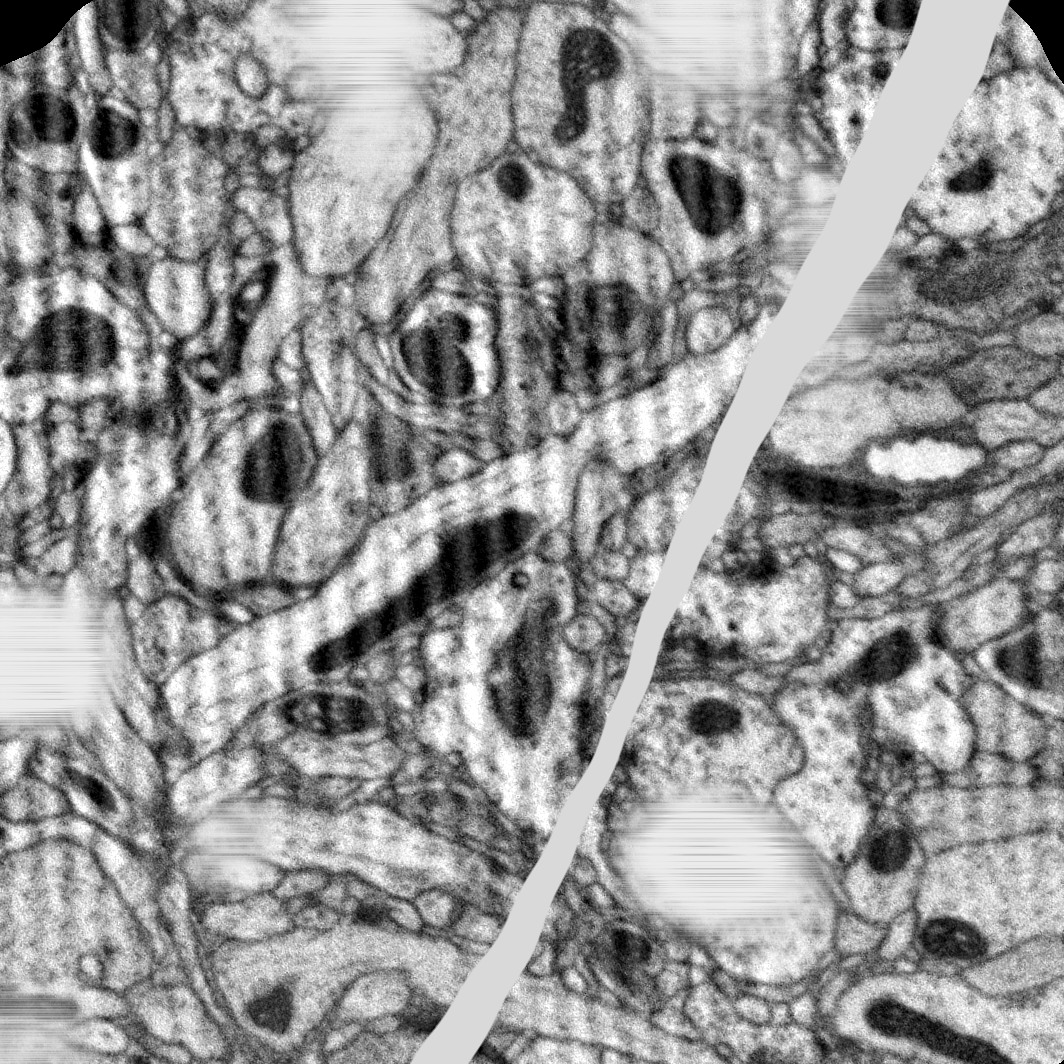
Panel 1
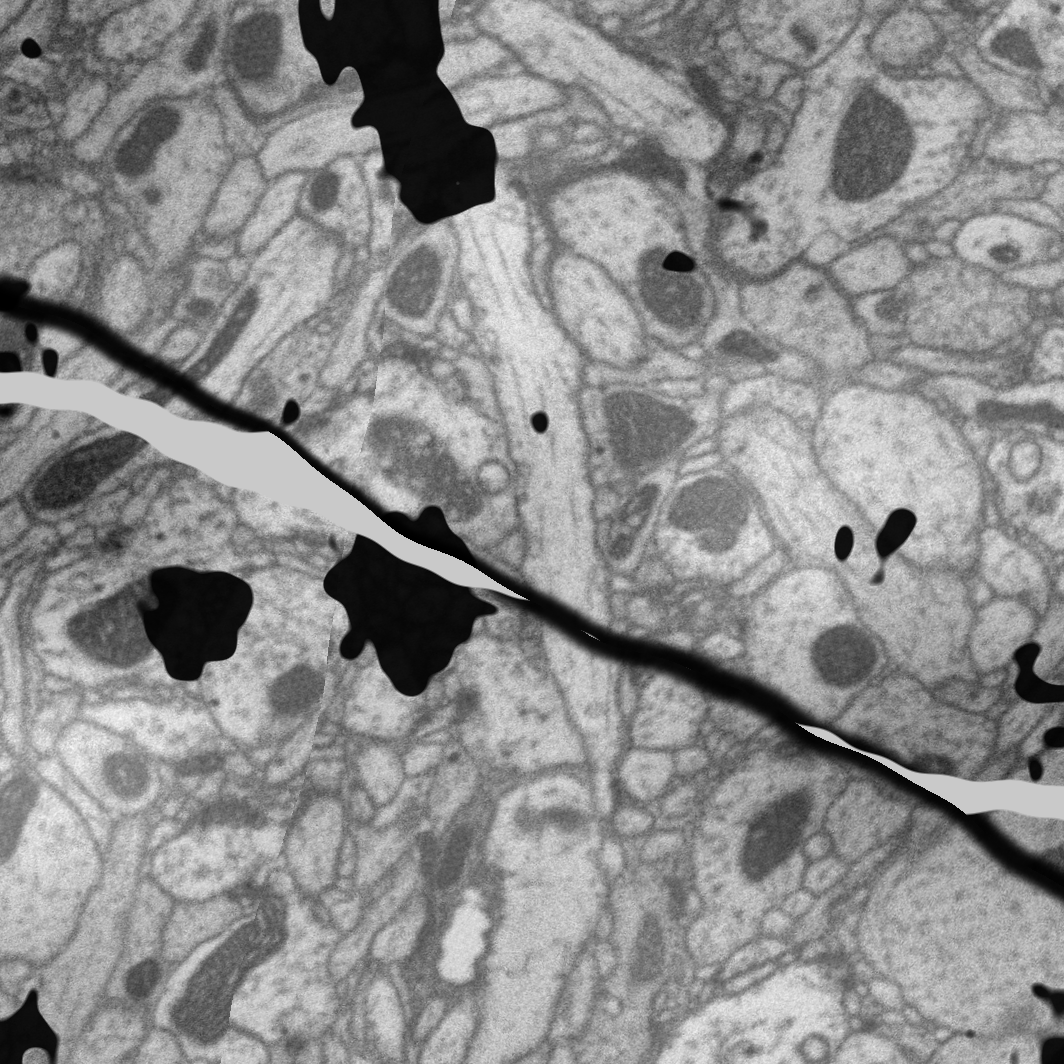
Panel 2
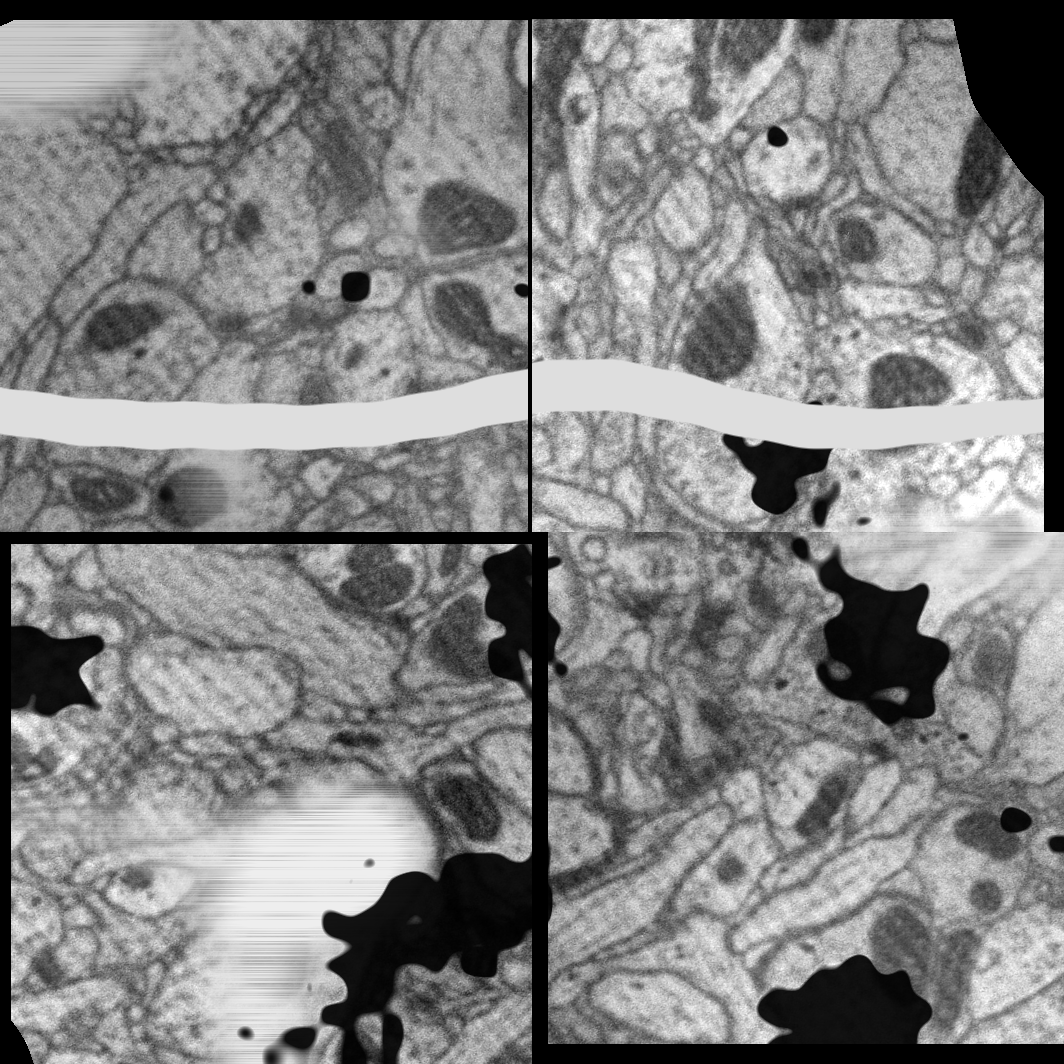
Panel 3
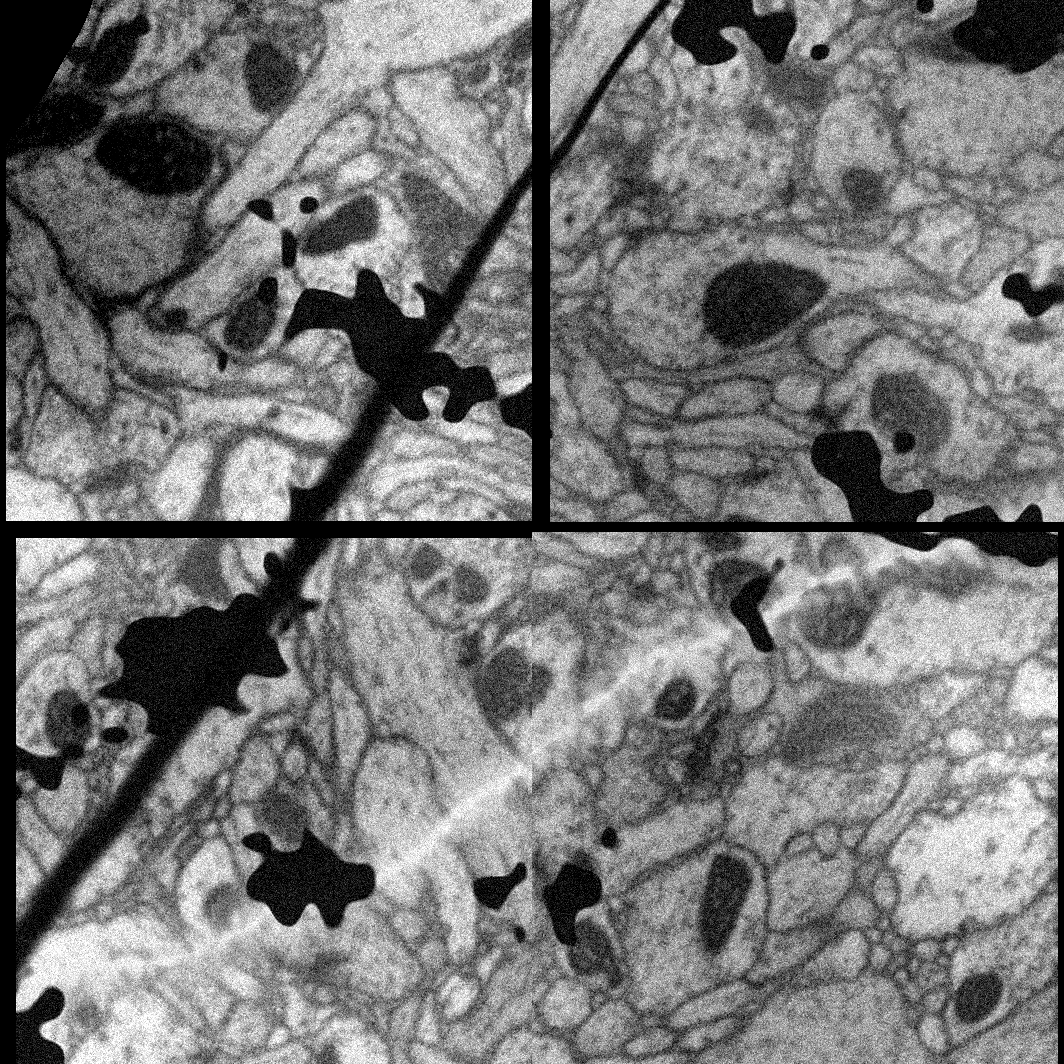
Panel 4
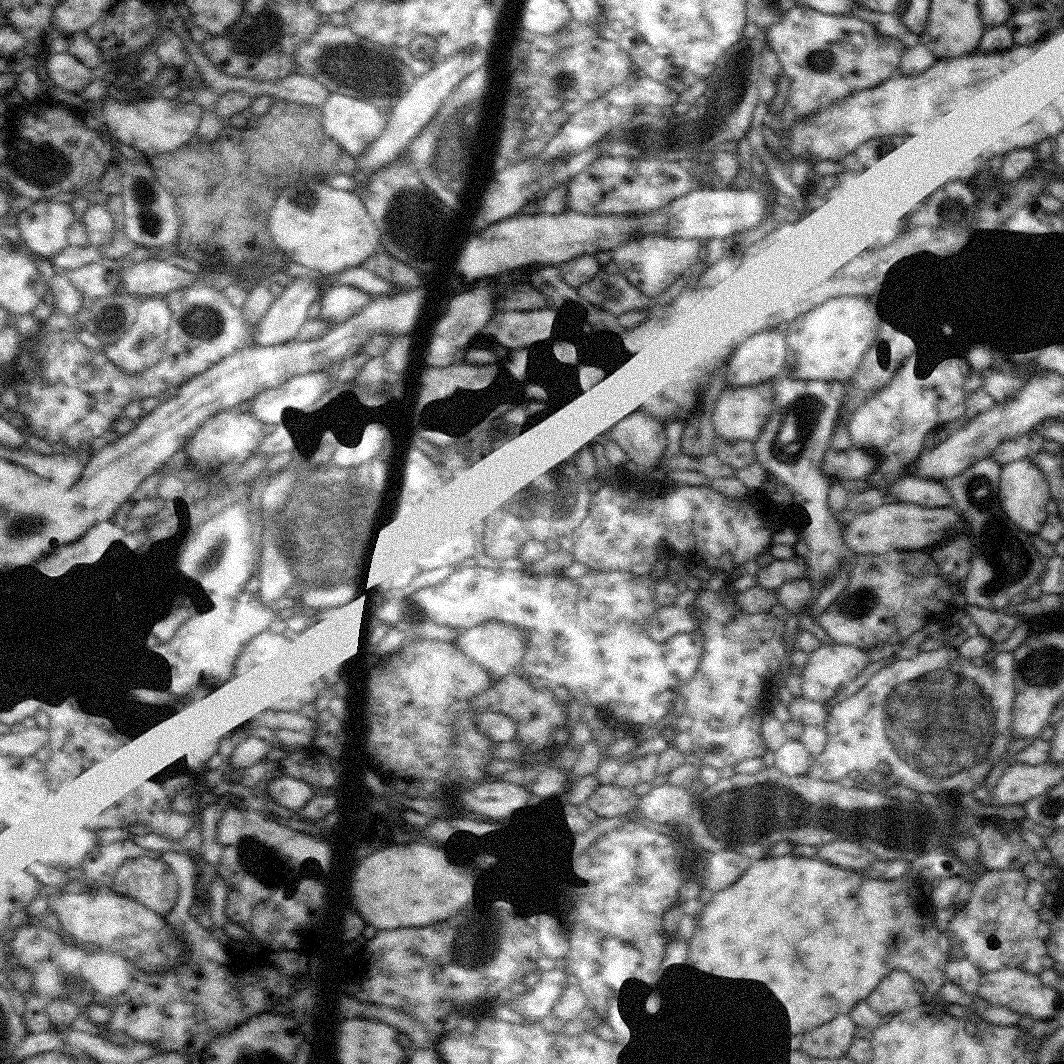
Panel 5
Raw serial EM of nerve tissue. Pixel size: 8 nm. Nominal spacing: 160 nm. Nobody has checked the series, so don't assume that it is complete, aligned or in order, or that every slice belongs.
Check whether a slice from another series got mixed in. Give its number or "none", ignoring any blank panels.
5

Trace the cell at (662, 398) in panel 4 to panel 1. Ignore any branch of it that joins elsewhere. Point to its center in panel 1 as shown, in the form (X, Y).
(583, 634)

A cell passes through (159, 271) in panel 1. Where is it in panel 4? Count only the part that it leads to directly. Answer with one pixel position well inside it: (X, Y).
(259, 766)

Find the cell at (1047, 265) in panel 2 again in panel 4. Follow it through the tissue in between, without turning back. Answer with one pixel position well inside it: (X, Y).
(241, 830)

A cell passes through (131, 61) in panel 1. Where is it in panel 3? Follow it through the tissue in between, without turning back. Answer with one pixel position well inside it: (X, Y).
(51, 853)

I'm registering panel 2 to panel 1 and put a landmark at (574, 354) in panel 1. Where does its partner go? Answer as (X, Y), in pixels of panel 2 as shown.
(665, 635)

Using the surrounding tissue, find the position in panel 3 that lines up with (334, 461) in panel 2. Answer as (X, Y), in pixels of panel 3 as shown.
(753, 587)

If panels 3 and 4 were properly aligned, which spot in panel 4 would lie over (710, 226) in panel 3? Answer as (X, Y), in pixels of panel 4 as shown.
(853, 319)

